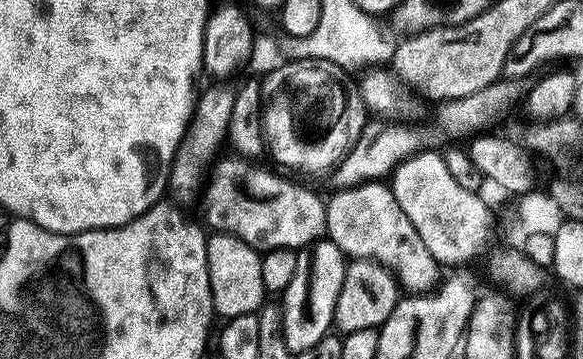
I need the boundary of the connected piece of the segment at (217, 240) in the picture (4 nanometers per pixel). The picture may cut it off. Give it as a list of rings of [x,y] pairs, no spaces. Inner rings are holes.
[[[214,232],[206,239],[206,255],[214,312],[219,319],[229,320],[238,315],[255,313],[267,301],[263,255],[255,247],[249,246],[235,234]]]

